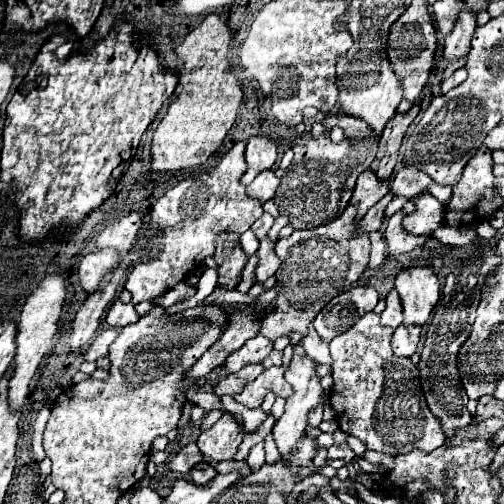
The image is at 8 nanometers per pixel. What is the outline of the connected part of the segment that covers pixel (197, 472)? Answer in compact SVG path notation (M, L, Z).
M202 462L202 464L198 464L194 470L192 470L192 480L194 480L194 484L206 484L210 478L214 478L218 472L210 466L210 464L206 464L206 462Z

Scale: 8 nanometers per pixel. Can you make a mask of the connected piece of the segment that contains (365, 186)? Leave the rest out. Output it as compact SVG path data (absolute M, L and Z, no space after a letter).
M366 170L358 176L358 182L356 182L356 188L354 188L354 194L350 198L350 204L358 208L358 214L356 214L356 220L362 218L368 208L372 208L382 196L388 194L388 180L386 182L380 182L376 178L374 172Z

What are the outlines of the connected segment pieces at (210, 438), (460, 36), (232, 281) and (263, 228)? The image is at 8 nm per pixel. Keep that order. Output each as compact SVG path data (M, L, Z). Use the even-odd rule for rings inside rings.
M224 414L212 428L198 436L198 448L212 460L232 460L242 438L242 424L238 424L232 414Z
M464 8L456 20L452 34L444 40L444 60L446 62L456 62L468 56L474 28L476 28L476 16L470 12L470 8Z
M220 234L216 240L214 258L218 262L218 286L236 288L240 282L240 272L246 264L246 254L240 244L238 234Z
M264 212L264 214L262 214L262 216L252 224L252 228L250 228L250 230L256 234L256 238L258 238L258 240L262 240L262 238L266 238L268 230L272 228L272 224L274 224L274 218L272 218L270 214L266 214L266 212Z

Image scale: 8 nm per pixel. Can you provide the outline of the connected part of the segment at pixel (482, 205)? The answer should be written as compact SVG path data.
M480 146L478 152L472 156L472 160L466 164L462 178L456 186L452 186L452 198L446 204L446 216L444 224L446 226L468 226L468 224L480 224L484 220L490 220L500 204L502 196L494 188L494 174L492 174L492 152L486 146Z

